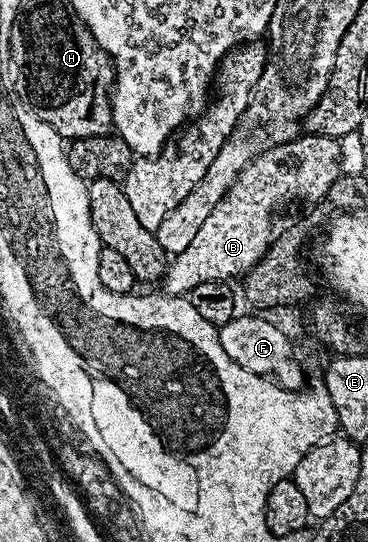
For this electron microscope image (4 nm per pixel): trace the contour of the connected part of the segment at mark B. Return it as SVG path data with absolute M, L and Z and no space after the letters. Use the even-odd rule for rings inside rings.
M320 133L301 135L292 141L270 147L258 155L234 179L222 199L206 215L202 227L194 235L186 251L175 254L168 262L162 278L163 292L187 295L198 283L231 282L232 277L243 278L266 255L272 244L272 212L287 203L288 197L316 201L328 197L330 187L341 176L340 142Z

